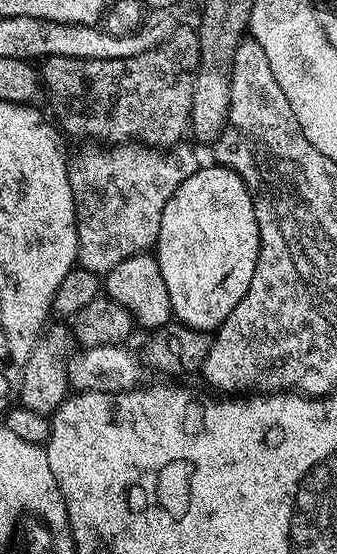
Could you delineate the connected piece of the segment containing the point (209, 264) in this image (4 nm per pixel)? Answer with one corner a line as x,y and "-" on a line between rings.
199,167
168,198
164,214
160,218
160,234
156,255
160,274
164,274
164,286
168,286
168,298
172,298
173,319
190,328
213,333
236,310
236,302
244,298
248,282
256,270
256,258
260,250
260,230
256,222
256,210
248,186
231,168

